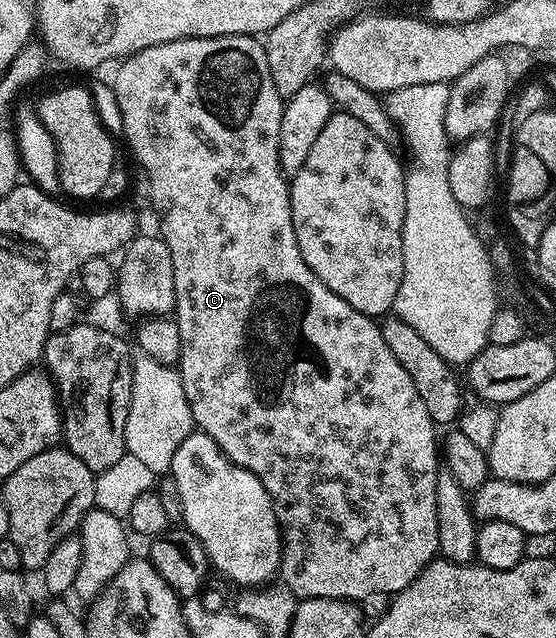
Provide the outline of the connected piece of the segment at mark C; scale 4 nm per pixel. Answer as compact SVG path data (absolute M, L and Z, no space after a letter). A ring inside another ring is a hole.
M221 35L220 37L208 37L207 39L177 39L176 41L168 41L160 45L145 47L143 51L136 51L132 55L127 55L125 59L117 64L117 67L118 72L114 75L114 103L118 106L119 117L122 118L122 131L126 134L126 143L130 146L131 153L138 158L138 163L142 166L140 167L141 174L146 176L149 185L151 185L149 202L151 204L154 203L159 217L162 218L160 237L168 245L168 253L172 253L172 277L176 285L176 301L174 302L172 318L178 322L178 328L180 329L180 353L182 354L176 366L184 385L184 397L188 397L188 405L192 409L195 428L203 431L208 437L212 437L212 441L216 441L218 448L236 465L256 473L256 477L260 477L264 489L268 489L268 497L272 497L274 512L278 514L278 527L282 531L280 579L284 586L294 594L295 599L332 597L333 599L363 601L362 599L370 599L373 595L386 595L385 597L397 595L405 587L412 585L412 581L416 581L416 577L420 577L420 573L438 555L436 485L438 484L438 473L440 470L440 447L439 444L438 447L434 444L436 424L432 421L432 417L428 417L428 408L424 406L424 400L420 398L420 393L416 393L416 385L412 385L412 377L408 377L408 373L404 373L404 365L400 365L400 361L396 361L396 357L392 357L392 349L388 349L388 345L384 345L381 326L371 316L352 309L352 305L348 305L348 301L336 297L336 293L332 293L332 289L328 289L328 285L324 285L324 281L320 281L320 277L316 277L316 273L312 273L312 269L308 269L304 257L300 257L300 245L296 245L296 233L292 229L290 184L281 165L278 163L280 117L282 116L284 100L272 81L272 73L268 69L268 57L266 56L265 46L252 35Z

